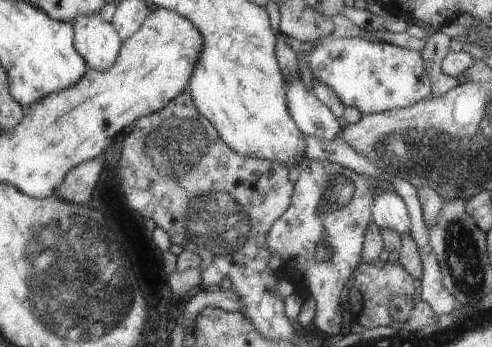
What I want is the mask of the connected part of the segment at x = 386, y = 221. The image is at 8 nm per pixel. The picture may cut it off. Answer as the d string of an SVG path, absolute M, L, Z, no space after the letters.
M375 187L372 196L371 220L378 227L395 231L399 236L408 234L407 206L394 191Z

